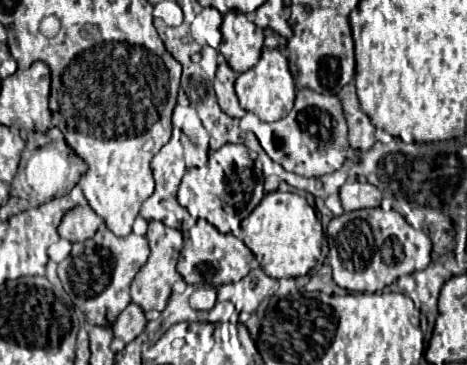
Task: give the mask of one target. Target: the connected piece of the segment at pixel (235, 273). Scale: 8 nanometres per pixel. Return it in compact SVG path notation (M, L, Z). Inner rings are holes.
M202 218L188 232L188 244L190 244L190 254L188 254L188 250L182 252L180 262L178 262L178 272L188 284L220 286L220 284L228 284L228 282L238 282L240 278L244 278L250 272L254 254L246 248L246 244L232 234L218 232L212 224L208 224Z

